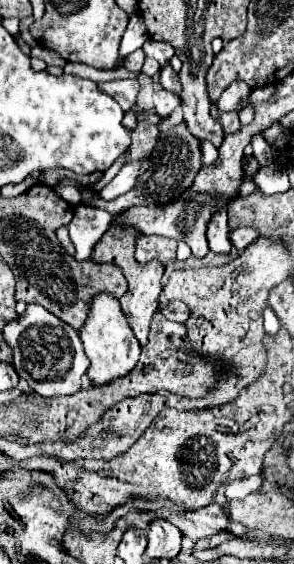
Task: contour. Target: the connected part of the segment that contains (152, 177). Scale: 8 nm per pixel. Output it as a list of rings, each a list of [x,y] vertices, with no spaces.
[[[177,124],[171,130],[159,134],[159,140],[153,148],[147,170],[143,170],[143,174],[139,176],[139,182],[135,184],[133,190],[119,196],[117,200],[103,202],[97,196],[97,192],[83,188],[83,200],[89,200],[93,206],[103,208],[107,212],[123,212],[131,206],[165,206],[167,202],[173,202],[175,198],[179,198],[183,194],[183,190],[189,190],[189,186],[193,186],[195,174],[201,170],[201,166],[203,166],[203,162],[201,162],[201,140],[193,138],[185,124]]]

